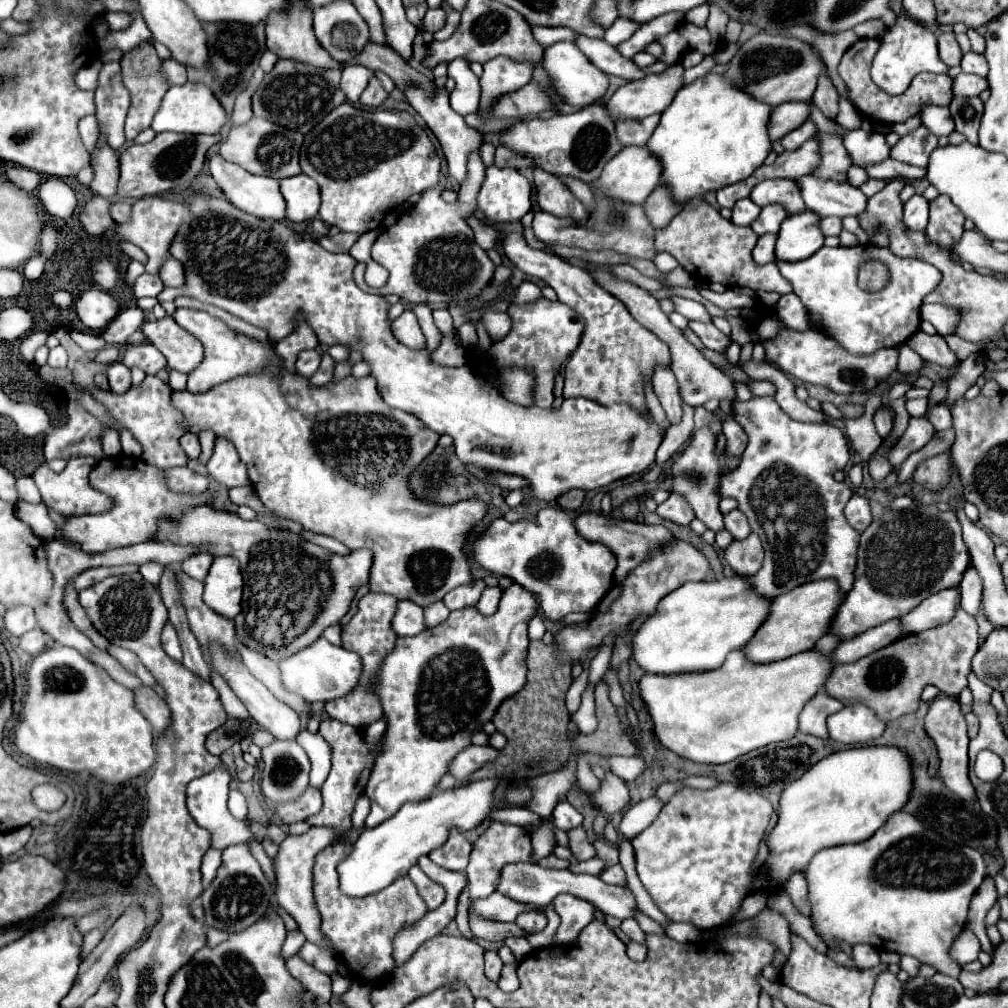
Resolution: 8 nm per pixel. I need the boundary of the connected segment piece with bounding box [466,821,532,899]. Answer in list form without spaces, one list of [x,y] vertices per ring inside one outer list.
[[[492,821],[492,825],[484,831],[484,835],[480,835],[480,839],[474,843],[470,865],[466,869],[470,899],[488,897],[496,889],[496,877],[500,869],[504,867],[504,863],[512,863],[512,861],[528,861],[528,863],[532,861],[530,835],[524,827],[502,823],[502,821]]]

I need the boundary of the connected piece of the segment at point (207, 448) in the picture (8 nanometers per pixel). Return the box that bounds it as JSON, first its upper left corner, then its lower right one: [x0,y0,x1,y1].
[198,430,216,463]

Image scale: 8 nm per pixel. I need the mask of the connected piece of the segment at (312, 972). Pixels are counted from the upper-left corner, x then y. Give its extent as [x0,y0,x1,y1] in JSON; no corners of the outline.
[286,955,332,1003]

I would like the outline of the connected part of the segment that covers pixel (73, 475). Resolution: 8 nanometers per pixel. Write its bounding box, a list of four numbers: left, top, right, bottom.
[32,457,113,517]

